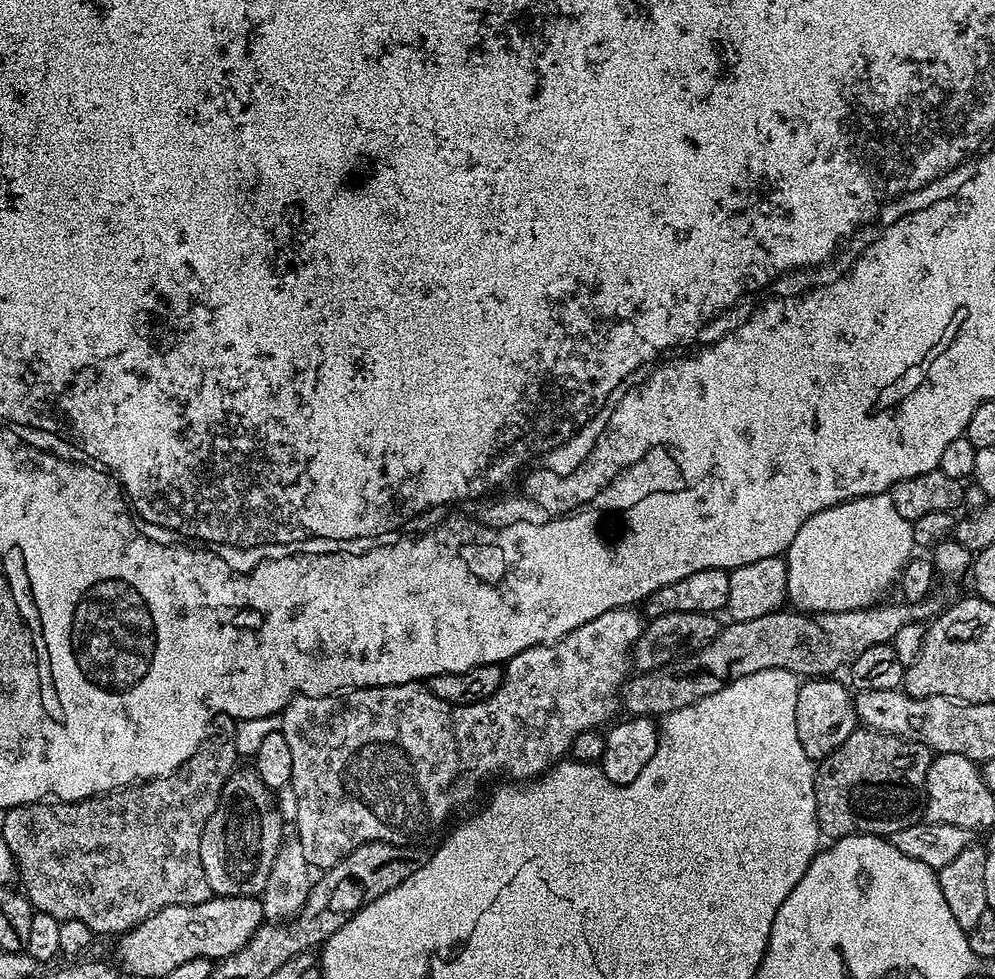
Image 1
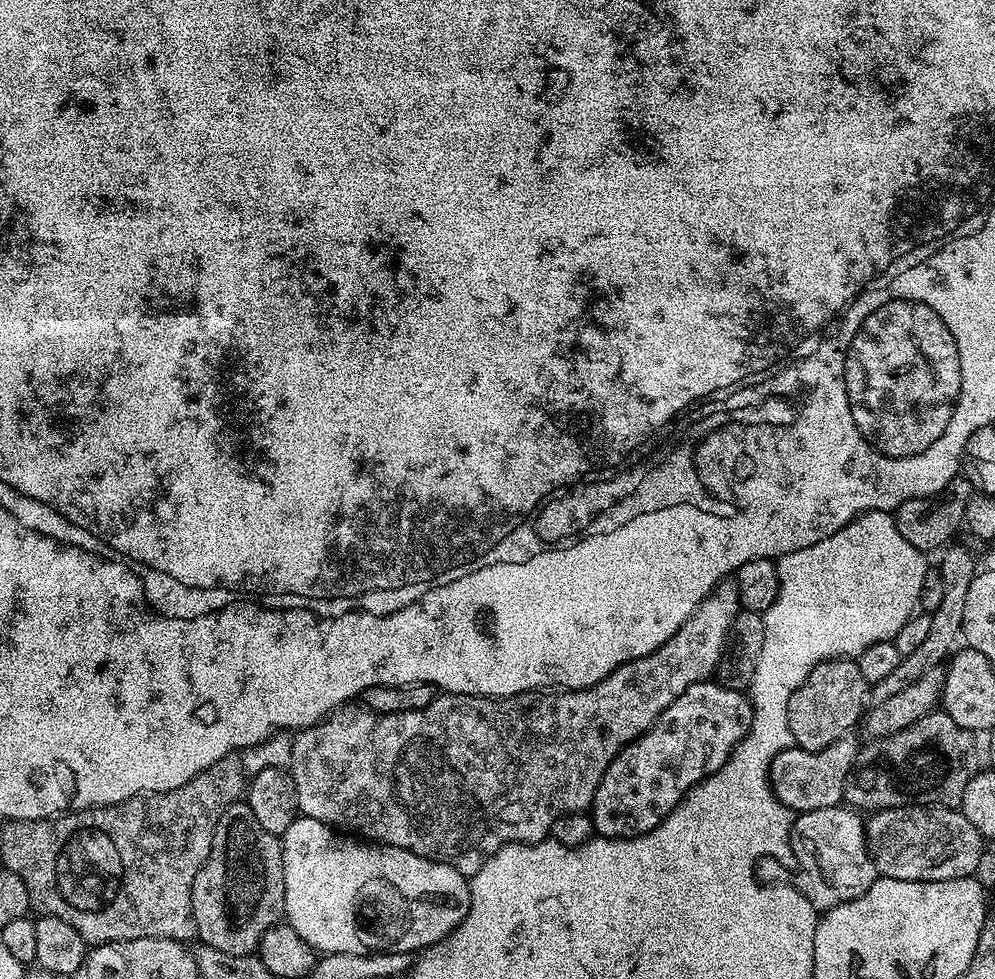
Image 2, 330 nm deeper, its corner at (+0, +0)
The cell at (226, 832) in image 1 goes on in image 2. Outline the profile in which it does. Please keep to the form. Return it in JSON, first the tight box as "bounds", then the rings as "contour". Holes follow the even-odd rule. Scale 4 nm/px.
{"bounds":[192,802,284,956],"contour":[[[237,802],[232,804],[226,810],[226,814],[222,814],[222,818],[218,822],[218,826],[214,830],[214,842],[210,854],[206,858],[206,862],[198,870],[198,874],[194,878],[194,886],[192,887],[192,921],[196,924],[196,935],[199,943],[209,944],[214,950],[222,950],[231,956],[250,956],[259,949],[260,940],[266,934],[266,930],[270,930],[274,925],[281,923],[284,916],[284,845],[281,837],[270,834],[270,830],[262,830],[258,818],[254,818],[254,810],[250,810],[250,806],[246,802]]]}

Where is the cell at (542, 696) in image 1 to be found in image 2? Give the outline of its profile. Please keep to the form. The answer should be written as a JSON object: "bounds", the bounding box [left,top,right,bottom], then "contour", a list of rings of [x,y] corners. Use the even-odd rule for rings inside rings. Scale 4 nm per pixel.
{"bounds":[290,575,742,877],"contour":[[[735,575],[725,576],[714,586],[712,595],[708,596],[686,618],[686,622],[658,650],[646,654],[637,660],[626,662],[618,666],[602,682],[589,688],[564,690],[557,694],[552,690],[537,690],[535,692],[520,692],[517,696],[454,696],[451,694],[437,695],[422,710],[410,710],[398,714],[378,714],[361,706],[356,702],[349,702],[334,712],[329,712],[323,720],[319,720],[312,728],[299,729],[292,738],[292,762],[290,771],[292,781],[296,787],[296,807],[299,815],[309,816],[323,824],[331,824],[337,830],[348,834],[355,834],[368,842],[389,844],[410,850],[419,856],[437,860],[443,864],[454,866],[461,874],[472,877],[504,844],[537,844],[547,839],[552,831],[552,824],[559,816],[568,812],[583,812],[591,809],[592,799],[602,782],[602,774],[610,766],[610,762],[632,740],[638,739],[643,732],[647,732],[674,702],[691,686],[707,681],[715,673],[720,660],[724,657],[724,650],[732,630],[732,623],[739,612],[742,611],[740,591]]]}

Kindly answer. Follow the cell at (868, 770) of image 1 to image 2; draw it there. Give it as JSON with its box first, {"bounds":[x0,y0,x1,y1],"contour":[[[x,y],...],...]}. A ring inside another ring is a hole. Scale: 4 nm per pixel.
{"bounds":[844,710,978,814],"contour":[[[943,710],[927,712],[918,722],[906,726],[906,730],[898,730],[889,736],[873,739],[859,749],[856,760],[848,775],[844,787],[844,800],[853,809],[863,810],[871,814],[881,812],[887,808],[906,808],[910,804],[925,806],[939,806],[942,808],[956,808],[959,805],[966,786],[978,771],[976,765],[976,740],[977,737],[967,732],[950,714]]]}

